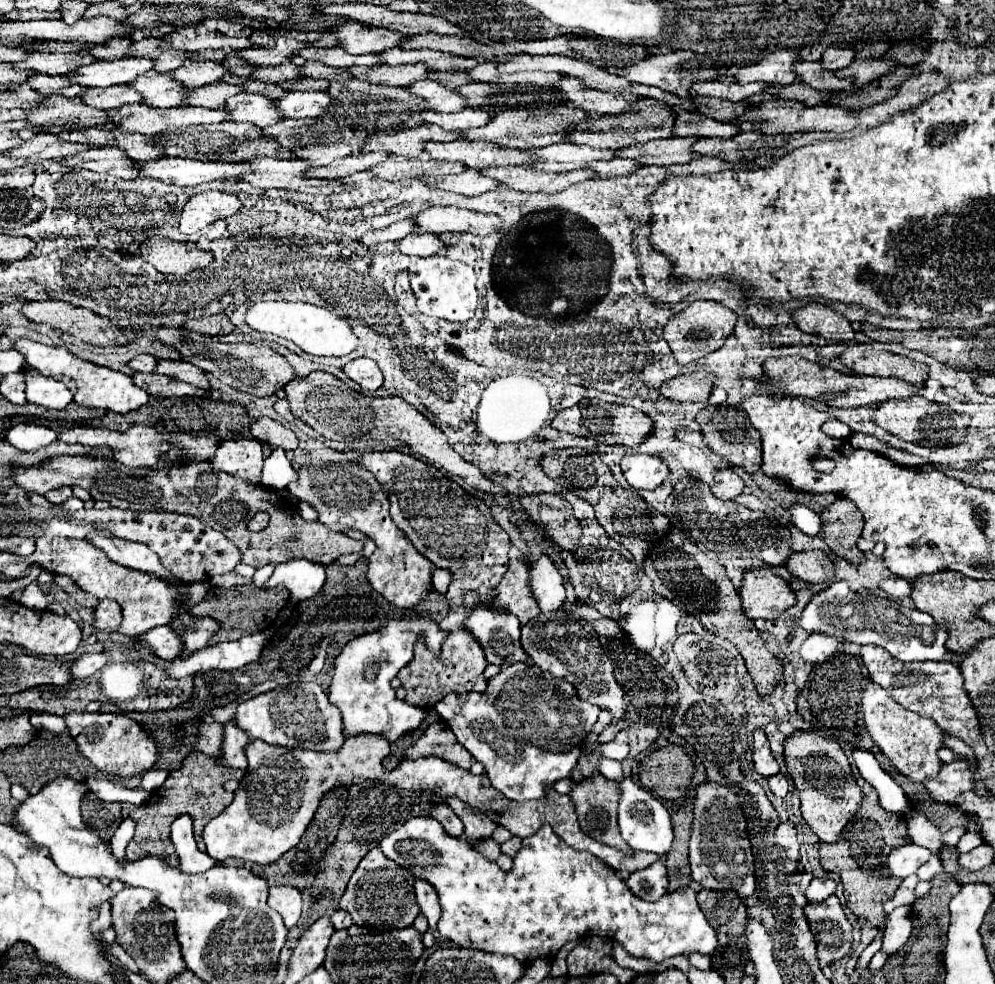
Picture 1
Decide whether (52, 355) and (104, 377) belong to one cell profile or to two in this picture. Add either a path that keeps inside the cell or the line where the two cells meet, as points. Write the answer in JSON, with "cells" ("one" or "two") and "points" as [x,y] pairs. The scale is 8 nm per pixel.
{"cells":"one","points":[[82,376]]}

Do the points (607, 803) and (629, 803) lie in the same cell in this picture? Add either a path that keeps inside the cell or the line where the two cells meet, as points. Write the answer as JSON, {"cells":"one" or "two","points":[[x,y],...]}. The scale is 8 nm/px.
{"cells":"two","points":[[618,783],[617,821],[619,833],[621,833],[623,841],[626,841],[626,844],[633,851]]}

